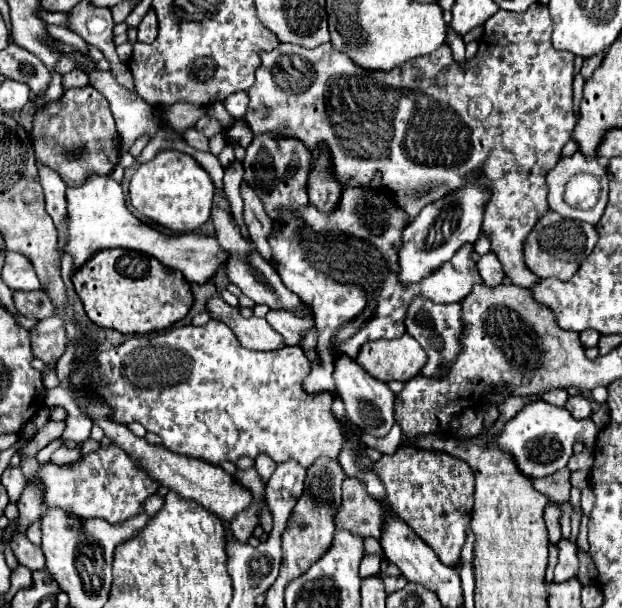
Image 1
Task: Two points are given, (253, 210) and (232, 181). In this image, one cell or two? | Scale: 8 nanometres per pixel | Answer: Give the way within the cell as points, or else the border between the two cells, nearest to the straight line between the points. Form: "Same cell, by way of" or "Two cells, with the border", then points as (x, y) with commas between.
Two cells, with the border (243, 183), (241, 183), (240, 192), (241, 197), (244, 200), (244, 222), (248, 227), (250, 236), (252, 237), (252, 242)

